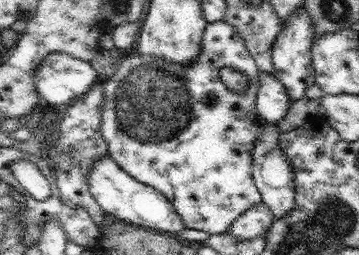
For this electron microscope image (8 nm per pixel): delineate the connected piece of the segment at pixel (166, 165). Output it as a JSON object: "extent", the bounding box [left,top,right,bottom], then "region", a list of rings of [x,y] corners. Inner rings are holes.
{"extent":[101,20,263,234],"region":[[[223,20],[208,23],[202,35],[202,52],[200,52],[198,60],[190,62],[190,64],[182,64],[180,66],[180,64],[165,62],[164,60],[160,60],[160,58],[138,54],[135,47],[132,50],[133,53],[131,53],[131,56],[125,58],[121,65],[116,66],[114,75],[111,78],[103,78],[102,97],[104,97],[104,103],[102,106],[101,132],[107,143],[108,157],[135,180],[146,185],[151,185],[154,189],[162,192],[172,202],[175,211],[184,220],[184,225],[188,229],[198,229],[198,231],[206,231],[209,234],[228,232],[228,229],[242,213],[263,203],[261,193],[258,191],[257,185],[253,182],[252,175],[254,159],[252,155],[257,138],[256,122],[258,122],[255,103],[258,89],[260,89],[261,71],[256,66],[254,59],[249,55],[244,39],[234,31],[232,25],[228,25]],[[221,67],[233,67],[236,71],[246,73],[246,76],[248,76],[248,89],[244,93],[232,93],[230,89],[226,89],[226,85],[220,81],[219,69]]]}

